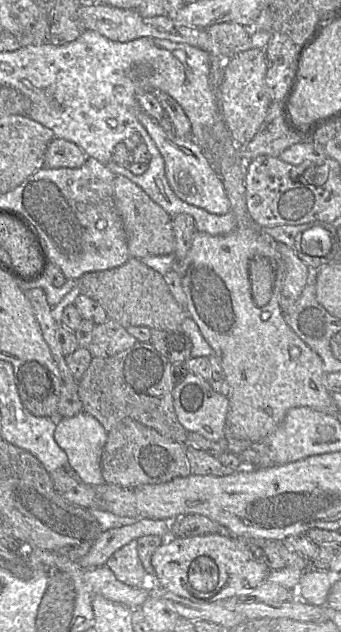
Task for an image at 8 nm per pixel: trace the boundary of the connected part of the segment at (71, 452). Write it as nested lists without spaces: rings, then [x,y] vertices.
[[[82,412],[74,417],[57,420],[54,439],[67,456],[69,466],[83,484],[95,487],[104,483],[101,471],[101,456],[108,433],[92,415]]]

